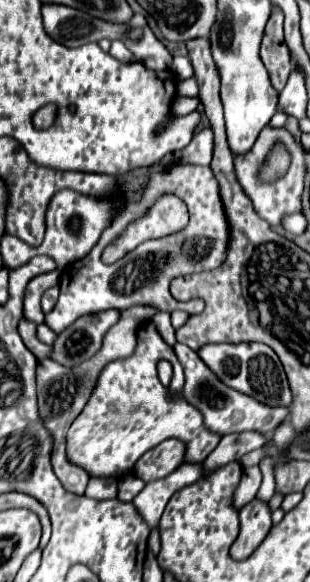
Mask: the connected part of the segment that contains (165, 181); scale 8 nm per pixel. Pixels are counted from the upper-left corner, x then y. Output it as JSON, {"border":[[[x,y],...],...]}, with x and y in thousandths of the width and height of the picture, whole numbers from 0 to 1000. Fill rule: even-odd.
{"border":[[[558,285],[545,296],[526,299],[487,296],[481,323],[461,328],[455,342],[384,354],[365,381],[332,399],[319,419],[268,447],[223,457],[216,495],[210,495],[210,464],[197,467],[190,485],[197,505],[177,529],[158,540],[145,540],[145,557],[177,574],[190,574],[261,543],[319,540],[339,533],[410,533],[435,522],[487,522],[494,529],[539,536],[597,533],[610,540],[642,540],[655,536],[655,515],[629,512],[610,519],[571,519],[545,502],[545,488],[571,474],[681,464],[719,454],[732,433],[732,412],[739,412],[739,392],[719,371],[719,351],[706,351],[706,320],[694,316],[694,302],[681,302],[674,285]],[[532,333],[558,333],[603,351],[616,368],[610,388],[565,405],[461,416],[448,426],[435,426],[435,433],[416,433],[365,457],[335,454],[326,442],[339,423],[361,418],[403,397],[416,383],[468,368],[474,357],[487,357],[487,351],[500,351],[500,344]]]}

